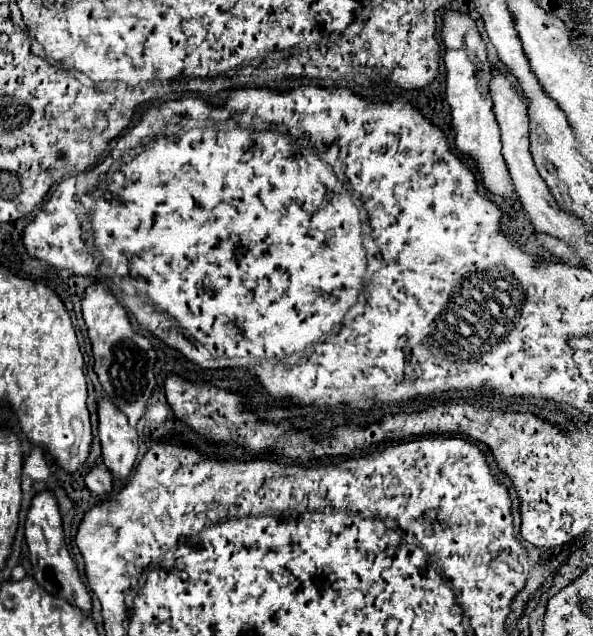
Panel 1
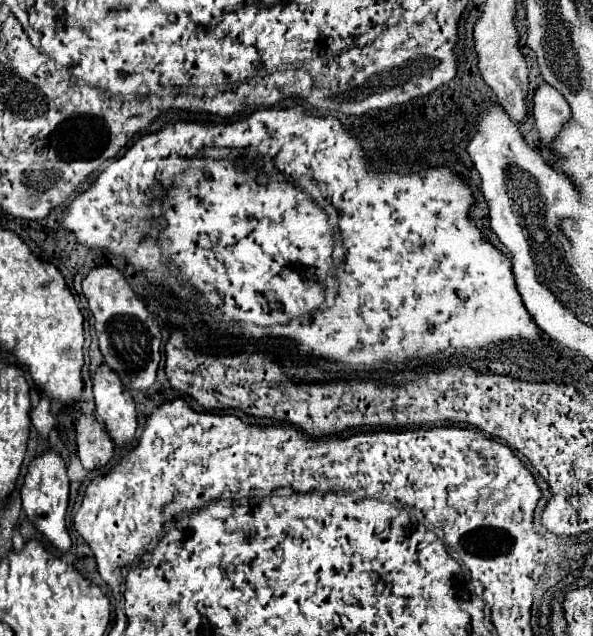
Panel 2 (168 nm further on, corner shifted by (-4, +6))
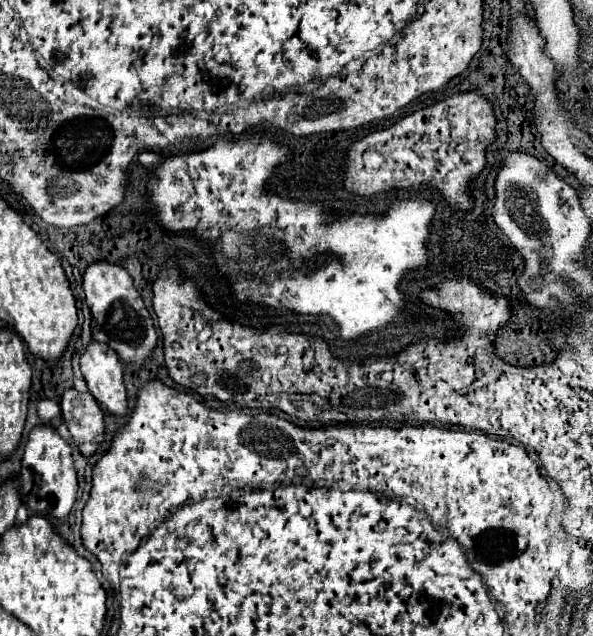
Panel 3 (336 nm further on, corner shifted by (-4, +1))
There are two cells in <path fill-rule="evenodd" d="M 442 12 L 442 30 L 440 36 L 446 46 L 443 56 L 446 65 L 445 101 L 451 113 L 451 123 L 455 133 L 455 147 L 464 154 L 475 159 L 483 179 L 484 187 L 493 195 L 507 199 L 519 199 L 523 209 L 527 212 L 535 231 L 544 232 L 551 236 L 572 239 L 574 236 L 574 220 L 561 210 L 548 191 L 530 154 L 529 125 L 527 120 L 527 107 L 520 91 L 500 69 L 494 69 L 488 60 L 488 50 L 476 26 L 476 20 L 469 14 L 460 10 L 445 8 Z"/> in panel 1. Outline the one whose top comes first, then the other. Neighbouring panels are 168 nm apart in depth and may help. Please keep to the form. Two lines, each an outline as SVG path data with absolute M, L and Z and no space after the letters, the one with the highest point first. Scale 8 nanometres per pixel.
M445 8L442 12L440 36L446 46L443 56L446 65L445 101L451 113L451 123L455 133L455 147L475 159L483 179L484 187L493 195L516 199L512 179L501 154L501 130L494 114L494 103L490 83L493 78L493 65L488 60L488 50L476 26L476 20L460 10Z
M493 69L493 78L490 83L491 96L494 103L493 111L496 114L498 125L501 130L501 154L508 167L509 174L514 185L517 199L522 203L523 209L527 212L535 231L544 232L551 236L572 239L574 236L574 220L561 210L548 191L548 187L542 180L536 165L530 154L529 125L527 120L527 107L520 91L500 69Z

